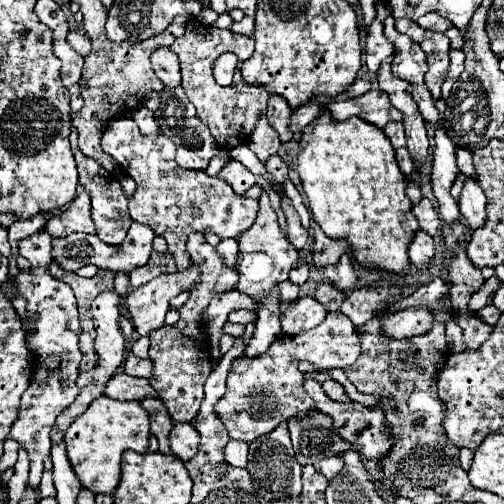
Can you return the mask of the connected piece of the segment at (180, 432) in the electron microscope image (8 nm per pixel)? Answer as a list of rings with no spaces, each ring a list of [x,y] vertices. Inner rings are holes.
[[[176,423],[170,433],[170,447],[178,459],[194,459],[194,453],[198,451],[198,431],[188,423]]]

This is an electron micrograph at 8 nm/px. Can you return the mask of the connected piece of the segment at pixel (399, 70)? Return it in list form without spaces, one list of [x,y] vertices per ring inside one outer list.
[[[388,17],[384,21],[384,37],[394,43],[392,73],[404,81],[422,85],[428,63],[426,63],[426,53],[420,49],[420,45],[416,45],[406,35],[400,35],[394,29],[394,17]]]

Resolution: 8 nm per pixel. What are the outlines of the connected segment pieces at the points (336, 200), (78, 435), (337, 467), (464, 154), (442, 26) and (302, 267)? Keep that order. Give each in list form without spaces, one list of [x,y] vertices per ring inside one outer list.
[[[326,113],[314,119],[302,133],[298,149],[298,175],[302,179],[312,219],[322,227],[328,237],[344,239],[350,243],[352,259],[366,269],[382,269],[396,275],[406,275],[410,269],[408,245],[420,229],[418,219],[412,215],[410,199],[406,195],[406,179],[398,169],[394,147],[382,129],[350,117],[346,121],[330,121]]]
[[[106,395],[94,399],[90,407],[74,419],[74,423],[66,431],[66,447],[68,459],[74,473],[80,479],[84,489],[90,489],[94,495],[104,493],[112,495],[120,483],[120,463],[122,453],[132,449],[138,453],[148,451],[148,413],[142,409],[138,401],[116,401]]]
[[[326,457],[316,463],[316,471],[322,473],[326,479],[336,477],[342,471],[342,457]]]
[[[459,148],[456,152],[457,166],[461,173],[476,179],[476,172],[473,164],[473,153],[468,149]]]
[[[426,13],[426,15],[422,15],[422,17],[418,19],[418,25],[420,25],[422,29],[440,31],[440,33],[444,33],[446,29],[452,27],[452,23],[450,23],[448,19],[444,19],[444,17],[438,17],[438,13]]]
[[[300,263],[296,269],[290,271],[290,281],[296,285],[304,285],[308,281],[308,271],[310,271],[308,263]]]

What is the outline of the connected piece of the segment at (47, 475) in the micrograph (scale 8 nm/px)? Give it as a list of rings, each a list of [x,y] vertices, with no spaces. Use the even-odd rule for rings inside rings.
[[[50,459],[44,461],[44,475],[42,475],[38,489],[40,489],[40,495],[56,495],[56,489],[52,483],[52,461]]]

